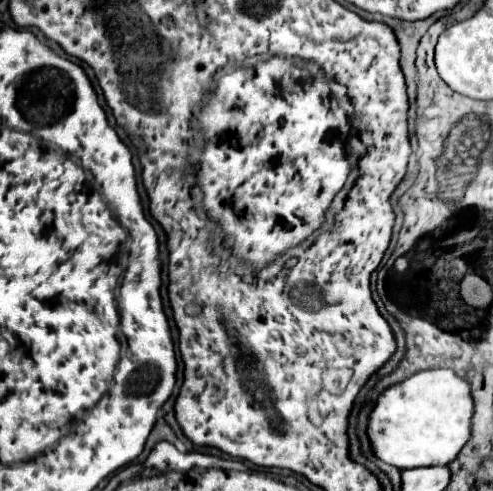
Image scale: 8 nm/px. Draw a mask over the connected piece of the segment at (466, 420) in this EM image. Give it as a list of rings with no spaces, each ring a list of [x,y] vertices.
[[[425,370],[387,388],[369,420],[369,438],[375,454],[401,470],[417,466],[447,466],[471,440],[473,424],[471,384],[453,370]]]

